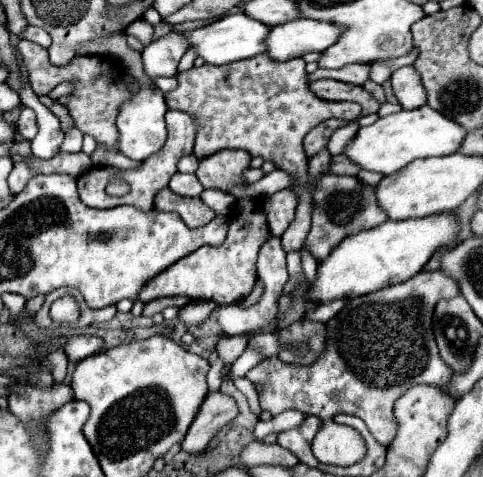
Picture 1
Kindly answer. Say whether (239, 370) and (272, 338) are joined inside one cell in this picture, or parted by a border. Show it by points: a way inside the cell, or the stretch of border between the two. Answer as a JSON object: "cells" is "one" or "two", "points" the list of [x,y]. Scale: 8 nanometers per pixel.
{"cells":"two","points":[[247,347],[255,351],[258,351],[263,356],[263,359]]}

